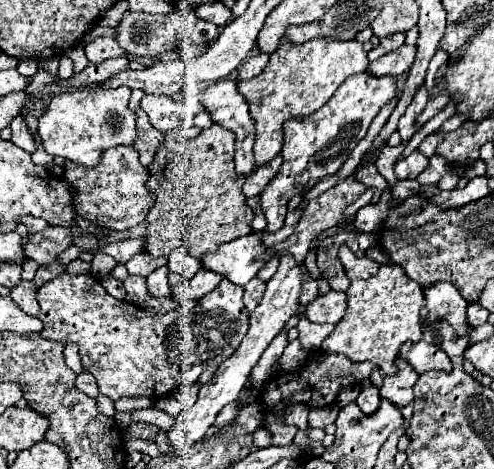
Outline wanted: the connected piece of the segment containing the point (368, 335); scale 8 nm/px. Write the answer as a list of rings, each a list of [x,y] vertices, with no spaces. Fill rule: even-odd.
[[[343,244],[338,258],[350,279],[347,294],[347,312],[335,324],[335,330],[323,340],[321,350],[333,354],[345,354],[353,362],[373,362],[385,374],[395,374],[395,358],[403,342],[421,340],[421,308],[423,308],[423,288],[417,286],[397,264],[377,264],[364,256],[358,258],[350,248]]]

